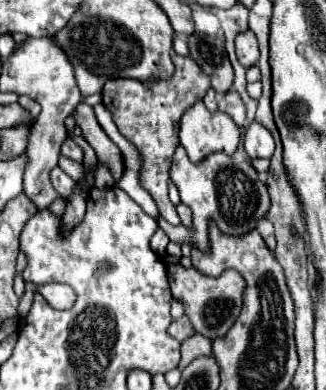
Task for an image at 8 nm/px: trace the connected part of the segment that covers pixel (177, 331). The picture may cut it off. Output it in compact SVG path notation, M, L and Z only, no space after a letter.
M180 318L180 320L172 320L172 324L170 324L170 334L176 338L176 340L184 340L184 338L188 338L188 336L192 336L194 334L194 328L190 328L190 324L188 324L188 320L186 318Z

